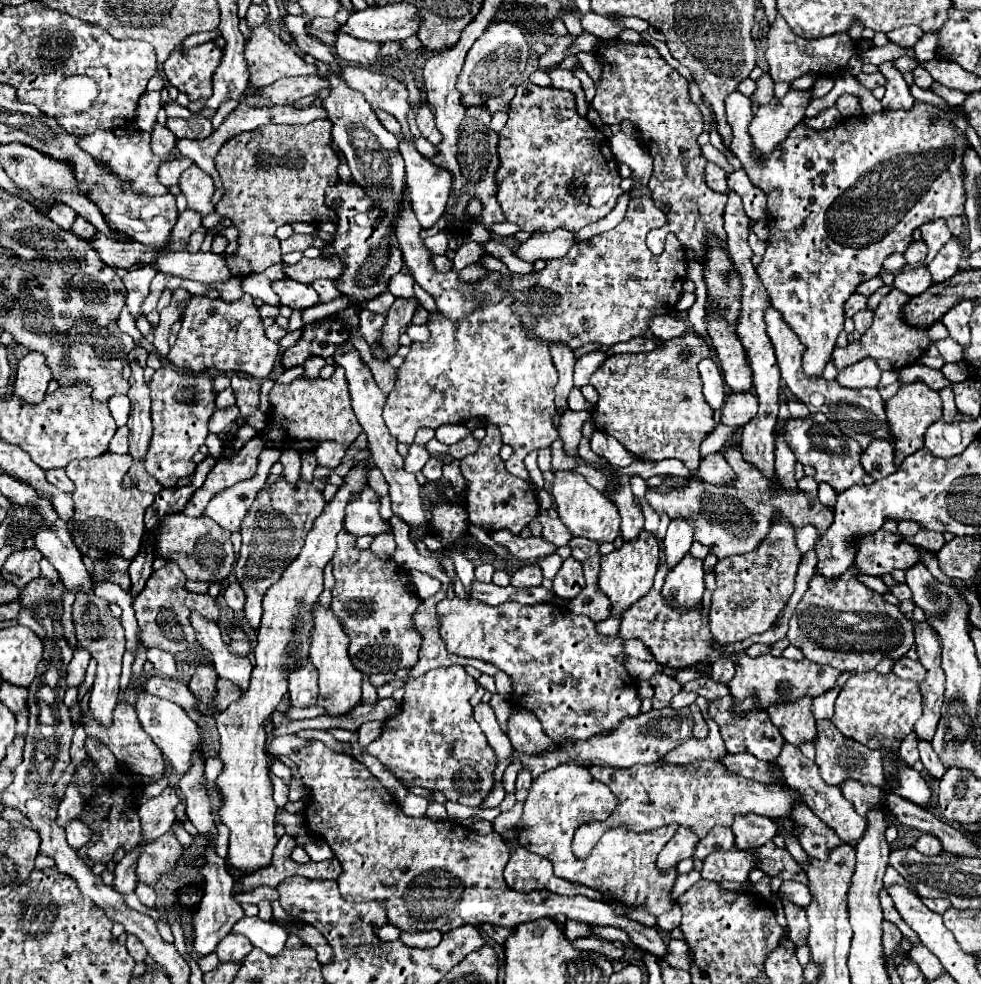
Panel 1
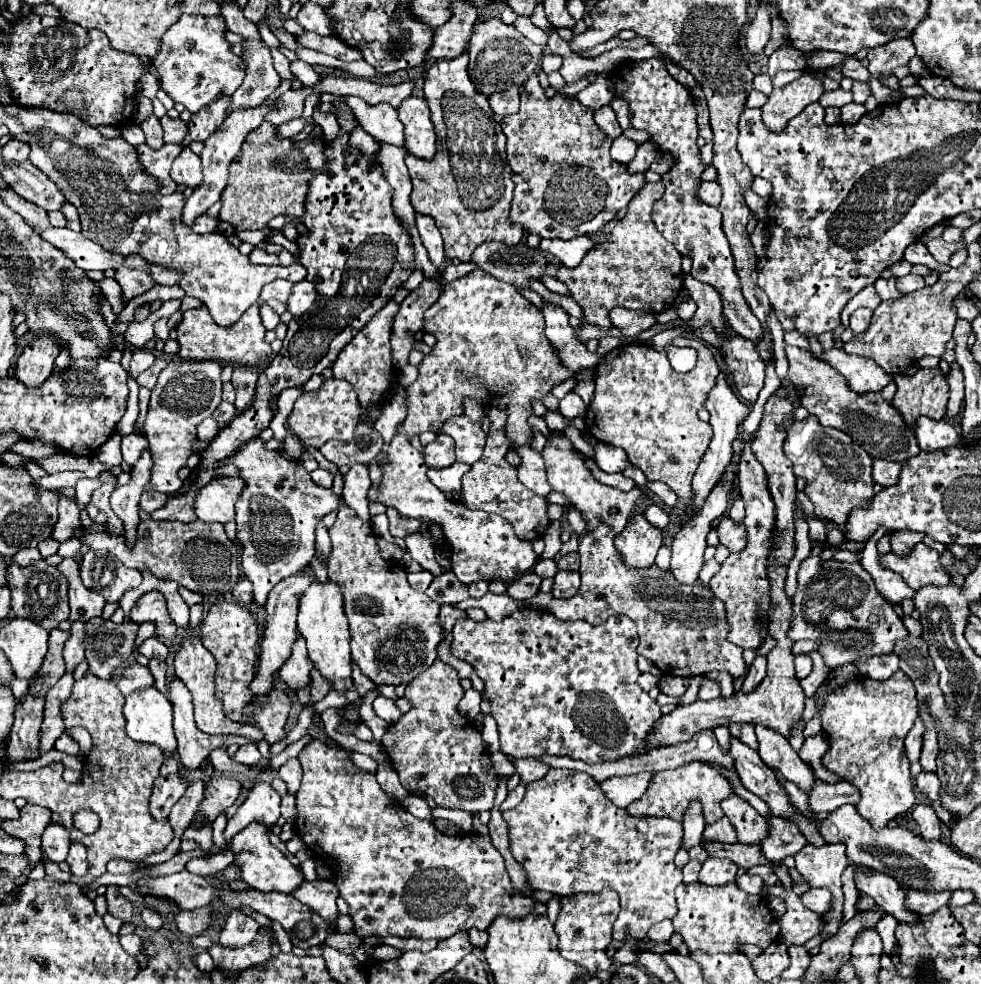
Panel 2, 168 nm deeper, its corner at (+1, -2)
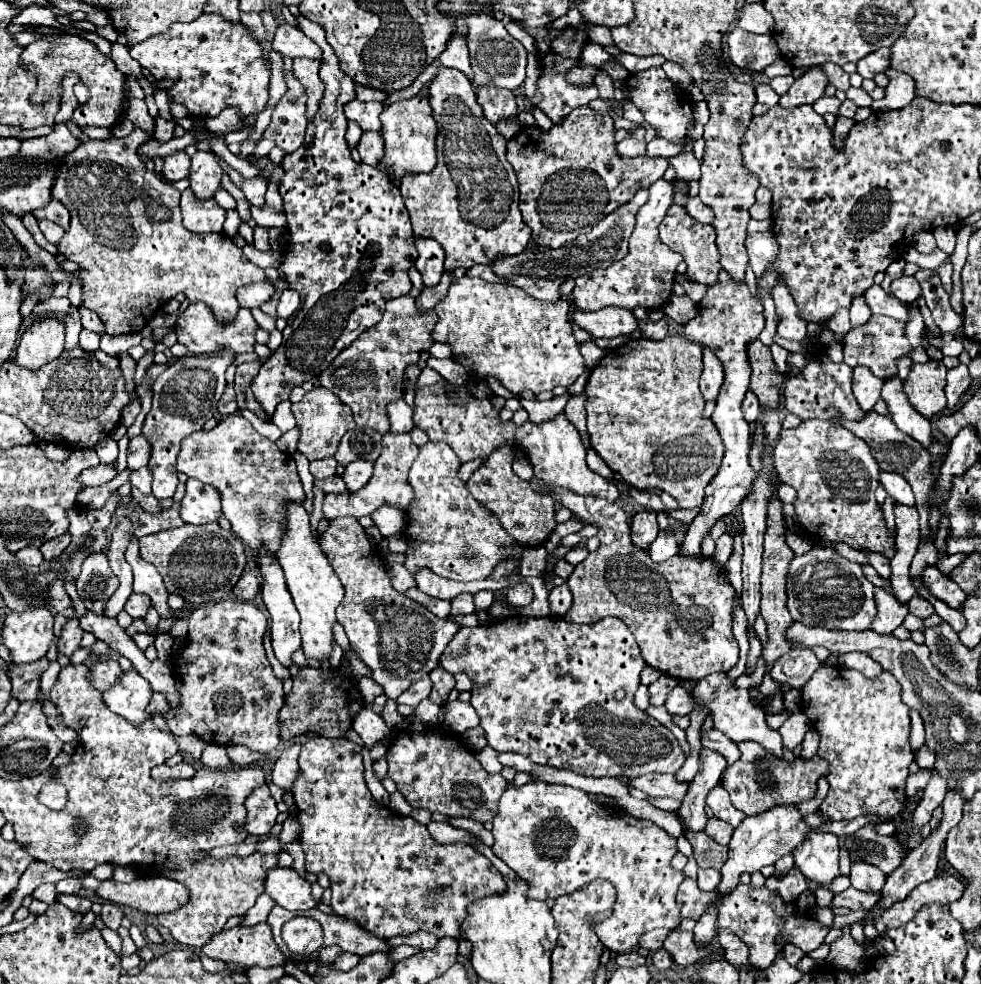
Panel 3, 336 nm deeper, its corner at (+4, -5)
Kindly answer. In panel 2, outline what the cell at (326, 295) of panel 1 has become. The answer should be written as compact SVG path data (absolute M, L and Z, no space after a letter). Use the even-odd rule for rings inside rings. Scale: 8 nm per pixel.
M308 281L294 283L294 291L292 291L290 299L288 299L288 311L294 317L302 315L302 313L306 313L312 307L312 303L316 301L316 297L318 295L316 295L316 289L314 289L312 283L308 283Z

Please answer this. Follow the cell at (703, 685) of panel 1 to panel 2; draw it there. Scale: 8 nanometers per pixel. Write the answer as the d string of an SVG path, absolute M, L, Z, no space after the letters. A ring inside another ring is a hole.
M662 677L658 689L660 689L660 693L664 693L664 695L680 697L680 695L684 693L684 679L682 679L682 677Z

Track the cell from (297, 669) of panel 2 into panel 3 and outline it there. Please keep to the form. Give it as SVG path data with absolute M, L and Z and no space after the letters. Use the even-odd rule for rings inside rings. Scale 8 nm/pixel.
M261 552L259 558L259 570L263 574L263 602L271 614L271 644L273 644L273 652L277 656L277 660L289 668L293 666L293 652L301 648L301 634L299 634L299 612L291 602L291 594L285 586L285 578L283 578L283 570L281 566L275 562L275 558L271 558L267 552Z

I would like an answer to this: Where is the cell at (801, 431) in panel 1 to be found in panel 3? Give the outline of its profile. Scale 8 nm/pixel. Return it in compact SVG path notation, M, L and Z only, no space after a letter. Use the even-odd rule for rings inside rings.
M805 420L797 428L781 430L773 462L781 482L797 490L795 510L801 528L809 532L809 536L825 538L829 542L847 542L857 550L865 548L871 552L881 552L887 558L895 554L895 534L887 530L883 512L881 508L877 510L877 500L875 500L875 490L879 486L879 466L875 458L869 454L869 446L861 438L857 438L855 434L851 434L833 420Z

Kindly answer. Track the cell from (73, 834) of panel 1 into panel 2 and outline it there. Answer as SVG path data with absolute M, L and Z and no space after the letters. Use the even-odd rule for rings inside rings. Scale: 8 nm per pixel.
M80 843L70 845L70 853L66 859L70 873L76 877L86 877L88 875L88 863L86 863L86 847Z

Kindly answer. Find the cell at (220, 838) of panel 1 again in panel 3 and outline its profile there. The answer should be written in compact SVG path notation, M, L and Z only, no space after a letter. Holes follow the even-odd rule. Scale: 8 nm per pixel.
M257 786L245 800L247 808L247 820L245 820L245 830L255 836L265 836L269 830L275 826L277 820L277 806L275 800L271 798L269 786Z

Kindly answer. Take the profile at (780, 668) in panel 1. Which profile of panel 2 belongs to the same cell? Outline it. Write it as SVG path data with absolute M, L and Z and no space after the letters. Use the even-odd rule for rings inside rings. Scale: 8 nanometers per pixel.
M604 523L582 537L580 541L580 591L568 601L550 601L548 611L562 621L588 621L590 625L602 623L610 615L628 615L638 625L640 655L650 659L664 675L696 677L710 671L728 671L734 679L746 671L742 647L726 639L730 627L726 623L724 603L714 597L708 585L692 583L682 585L674 579L672 571L654 567L626 567L622 555L614 547L614 531Z

